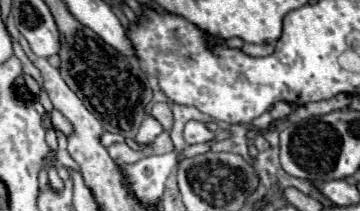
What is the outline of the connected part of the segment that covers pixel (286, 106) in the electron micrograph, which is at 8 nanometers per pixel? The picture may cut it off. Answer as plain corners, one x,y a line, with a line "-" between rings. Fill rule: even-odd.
276,103
276,105
270,109
270,113
272,113
274,119
286,119
294,109
296,109
296,107
290,105
290,103

